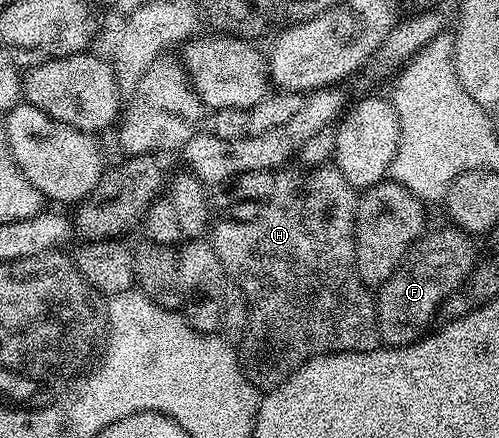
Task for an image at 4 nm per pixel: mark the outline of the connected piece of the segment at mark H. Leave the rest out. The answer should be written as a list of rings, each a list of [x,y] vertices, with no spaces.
[[[335,166],[308,168],[297,170],[298,172],[288,171],[280,170],[275,173],[274,194],[270,202],[266,202],[266,206],[254,219],[226,220],[220,218],[210,228],[210,242],[214,246],[214,254],[218,254],[218,262],[222,262],[225,277],[239,286],[248,303],[248,331],[238,344],[240,369],[244,371],[249,382],[261,390],[277,388],[290,374],[297,372],[303,364],[316,356],[329,356],[335,352],[371,352],[381,343],[380,331],[376,329],[376,302],[373,293],[362,283],[356,273],[354,234],[356,232],[357,189],[353,188]]]

